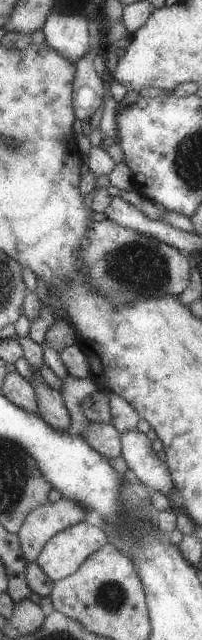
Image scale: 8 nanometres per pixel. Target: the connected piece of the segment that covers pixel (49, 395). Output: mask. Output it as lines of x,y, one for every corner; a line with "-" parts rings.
31,383
37,399
37,414
52,428
59,432
68,432
71,416
64,407
60,392
44,383

